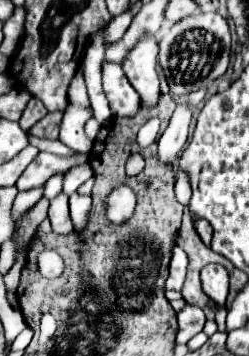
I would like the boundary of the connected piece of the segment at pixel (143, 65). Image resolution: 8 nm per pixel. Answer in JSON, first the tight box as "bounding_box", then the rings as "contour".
{"bounding_box":[123,34,159,106],"contour":[[[151,34],[139,40],[139,46],[127,54],[123,60],[123,72],[129,78],[131,86],[139,92],[147,106],[157,104],[159,98],[159,76],[157,76],[157,54],[159,54],[159,40]]]}

